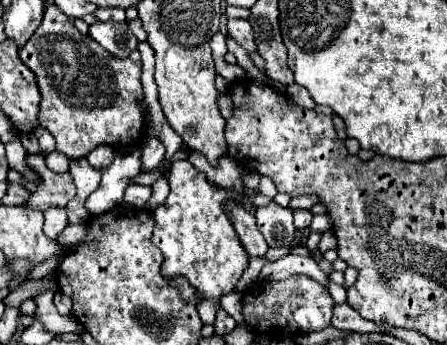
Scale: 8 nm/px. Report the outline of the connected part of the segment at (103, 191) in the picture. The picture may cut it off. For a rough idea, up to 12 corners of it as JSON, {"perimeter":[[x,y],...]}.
{"perimeter":[[141,147],[117,155],[87,197],[89,215],[123,203],[129,177],[141,173]]}

